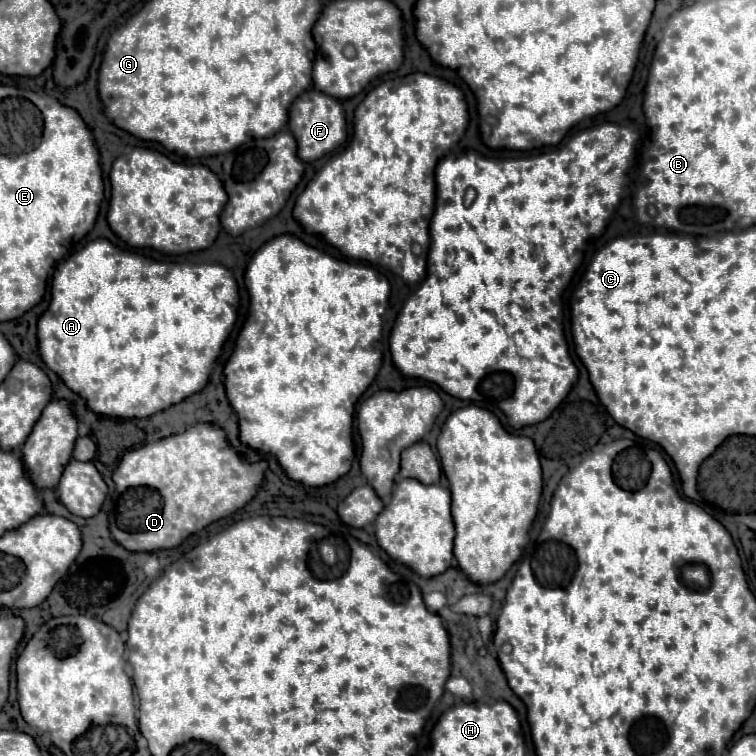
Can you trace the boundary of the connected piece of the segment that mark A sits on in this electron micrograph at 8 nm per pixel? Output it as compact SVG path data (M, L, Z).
M93 240L83 250L73 252L69 258L57 264L53 272L53 288L51 288L51 304L47 312L39 318L37 338L39 352L45 364L59 374L59 378L79 396L87 398L87 404L93 412L113 416L113 418L147 418L155 412L161 412L187 396L205 388L209 374L223 352L223 344L229 338L235 322L237 322L237 306L239 306L239 286L229 268L221 264L181 264L181 262L161 262L149 256L141 256L127 248L121 248L109 240Z

